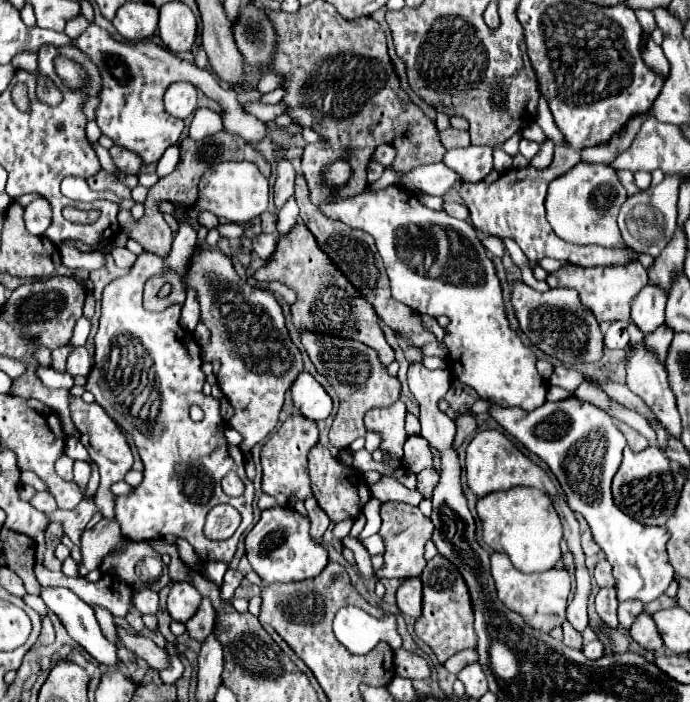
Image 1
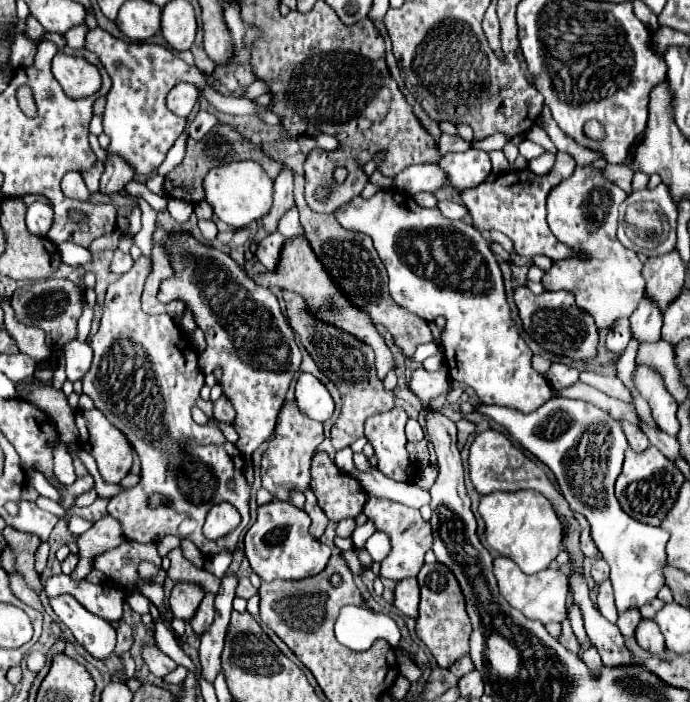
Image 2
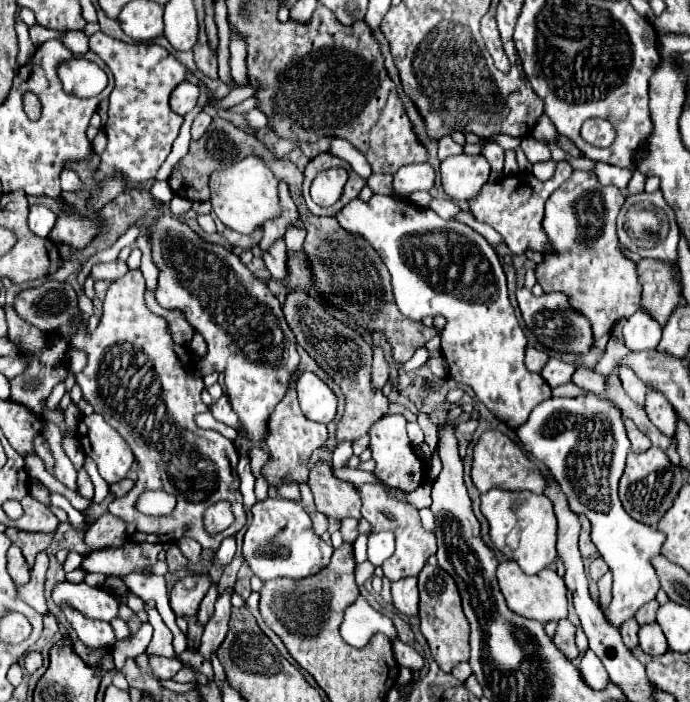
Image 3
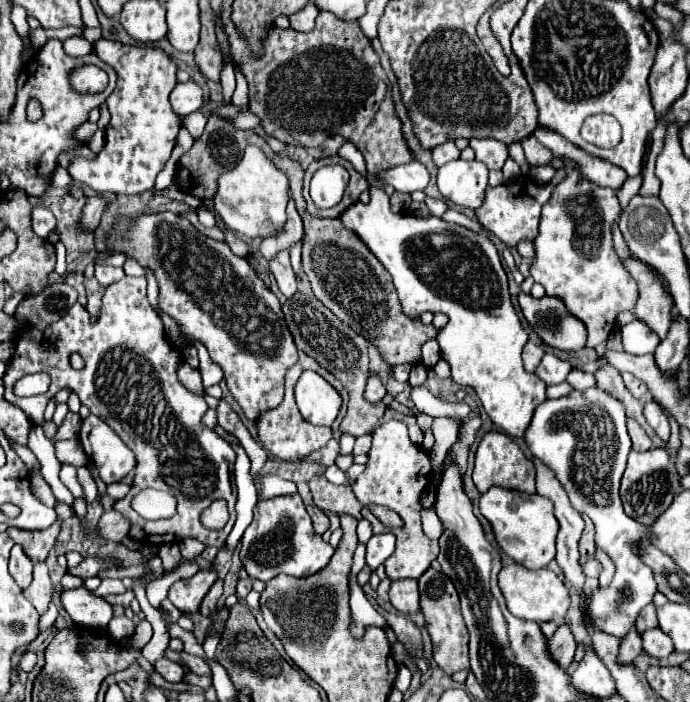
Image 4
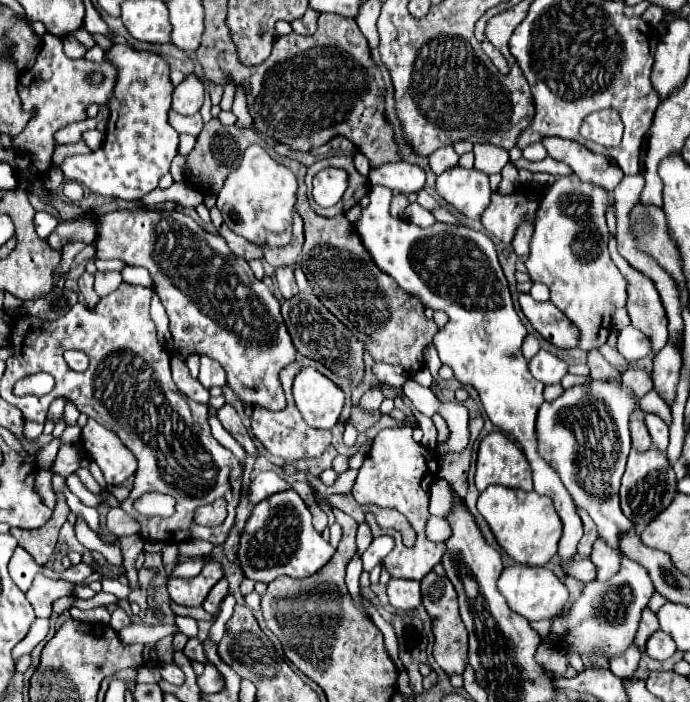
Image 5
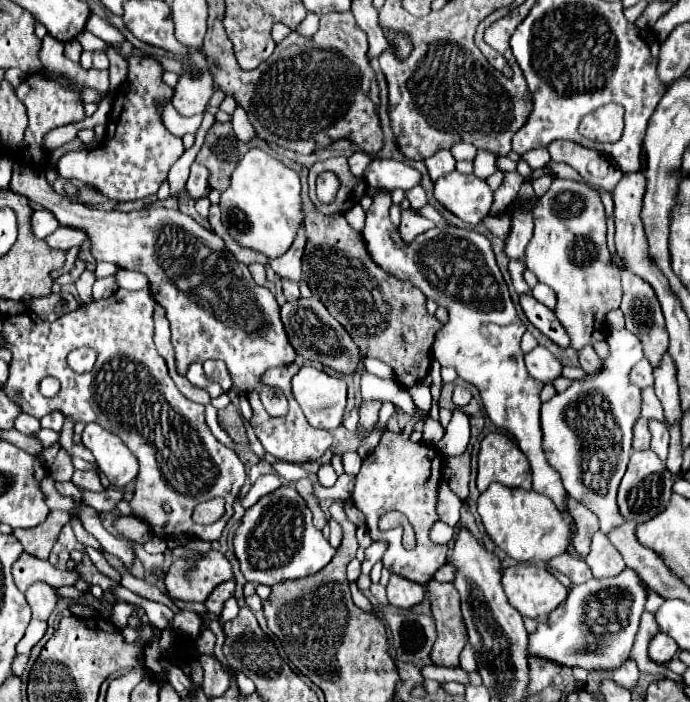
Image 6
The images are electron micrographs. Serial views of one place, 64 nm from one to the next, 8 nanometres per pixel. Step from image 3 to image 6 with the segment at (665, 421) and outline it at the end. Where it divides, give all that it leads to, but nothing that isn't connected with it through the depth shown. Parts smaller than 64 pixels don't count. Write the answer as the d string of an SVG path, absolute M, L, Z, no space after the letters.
M650 420L648 426L650 426L650 432L652 432L652 450L662 460L666 460L666 454L668 454L668 426L664 422L658 422L658 420Z

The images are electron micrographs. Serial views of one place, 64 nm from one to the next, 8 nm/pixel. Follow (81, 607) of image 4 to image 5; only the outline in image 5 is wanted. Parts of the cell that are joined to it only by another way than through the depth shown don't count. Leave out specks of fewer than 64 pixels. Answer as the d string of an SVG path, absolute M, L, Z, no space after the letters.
M72 606L70 614L74 620L80 620L80 622L100 622L100 624L110 622L110 612L106 606L96 606L92 610L80 610L80 608Z

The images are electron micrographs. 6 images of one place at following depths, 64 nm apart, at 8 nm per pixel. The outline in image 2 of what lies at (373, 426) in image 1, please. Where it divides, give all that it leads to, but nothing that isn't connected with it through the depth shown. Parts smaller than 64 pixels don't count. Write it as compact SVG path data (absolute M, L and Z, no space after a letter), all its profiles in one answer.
M392 408L366 420L366 438L376 450L378 468L384 475L400 482L410 482L411 475L417 472L406 454L406 420L408 416L404 408Z

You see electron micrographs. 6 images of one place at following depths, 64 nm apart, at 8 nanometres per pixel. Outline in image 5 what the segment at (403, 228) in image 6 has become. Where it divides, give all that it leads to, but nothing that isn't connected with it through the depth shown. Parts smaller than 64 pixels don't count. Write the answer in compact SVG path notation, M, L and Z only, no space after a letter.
M418 202L408 204L408 208L404 210L404 220L414 222L414 224L418 224L418 226L430 226L430 224L436 222L434 216L432 216L432 212L426 210L426 208L422 208Z

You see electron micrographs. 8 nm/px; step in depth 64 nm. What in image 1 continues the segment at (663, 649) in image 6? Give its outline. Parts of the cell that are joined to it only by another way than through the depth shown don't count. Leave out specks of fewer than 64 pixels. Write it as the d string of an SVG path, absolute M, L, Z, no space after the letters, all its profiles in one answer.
M642 612L642 614L634 620L634 624L632 624L632 628L630 628L630 636L632 636L634 642L638 642L638 644L640 644L642 648L646 648L646 650L658 652L658 650L662 648L662 638L660 638L660 634L658 634L658 630L656 630L656 624L654 624L652 616L646 614L646 612Z

